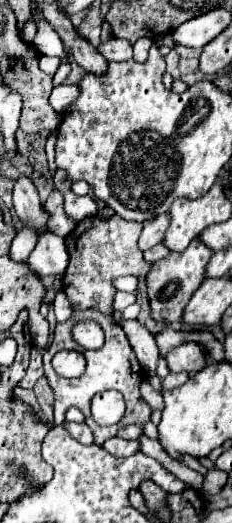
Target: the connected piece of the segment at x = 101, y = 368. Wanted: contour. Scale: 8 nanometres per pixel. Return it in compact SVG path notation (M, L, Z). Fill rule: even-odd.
M84 311L84 313L72 313L72 317L70 317L68 321L58 323L56 329L54 329L52 343L50 343L48 349L44 351L44 375L46 375L46 379L48 379L48 383L50 383L52 391L54 391L54 423L56 423L56 425L62 425L62 423L66 421L64 413L66 413L70 407L78 407L78 409L86 415L86 425L92 429L96 445L102 445L106 439L114 437L120 427L126 427L126 425L130 425L130 423L142 427L146 421L150 421L150 407L148 407L148 403L140 397L140 383L146 379L146 373L140 369L138 359L136 359L136 355L134 355L134 351L132 351L132 347L130 347L130 343L128 343L128 339L126 339L122 327L112 321L112 313L96 313L96 311L90 311L90 313L88 313L88 311ZM82 319L94 319L96 323L102 325L102 329L104 329L104 333L106 333L106 341L104 341L104 345L102 345L100 349L96 349L96 351L82 349L82 347L78 347L78 343L72 339L72 335L70 335L72 325L74 325L76 321L82 321ZM62 349L76 349L78 353L82 353L82 355L86 357L86 371L84 371L80 377L76 377L76 379L64 379L64 377L60 377L60 375L52 369L52 357L54 357L58 351L62 351ZM108 389L116 389L116 391L120 391L120 393L124 395L126 413L124 413L124 417L120 419L118 425L102 427L102 425L98 425L98 423L92 419L92 415L90 415L90 401L92 401L92 397L94 397L96 393L102 393L102 391L108 391Z

